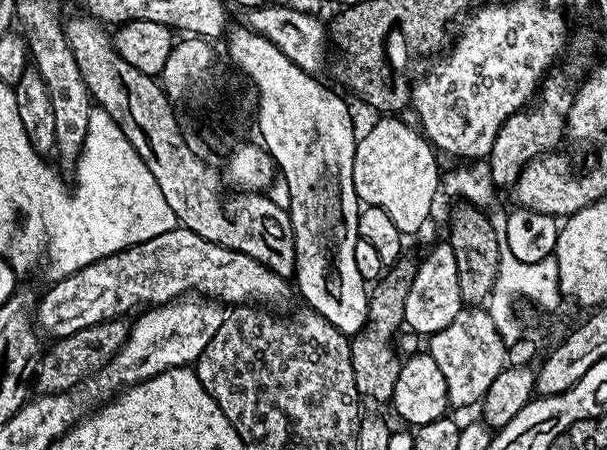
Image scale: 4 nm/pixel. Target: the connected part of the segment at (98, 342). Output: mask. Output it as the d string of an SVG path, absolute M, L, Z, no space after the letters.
M105 319L101 323L91 325L87 329L79 329L79 333L71 333L71 337L63 337L52 344L53 348L42 354L37 364L35 387L40 394L58 395L80 388L81 384L102 364L109 362L117 350L125 344L129 336L130 324L117 319Z

